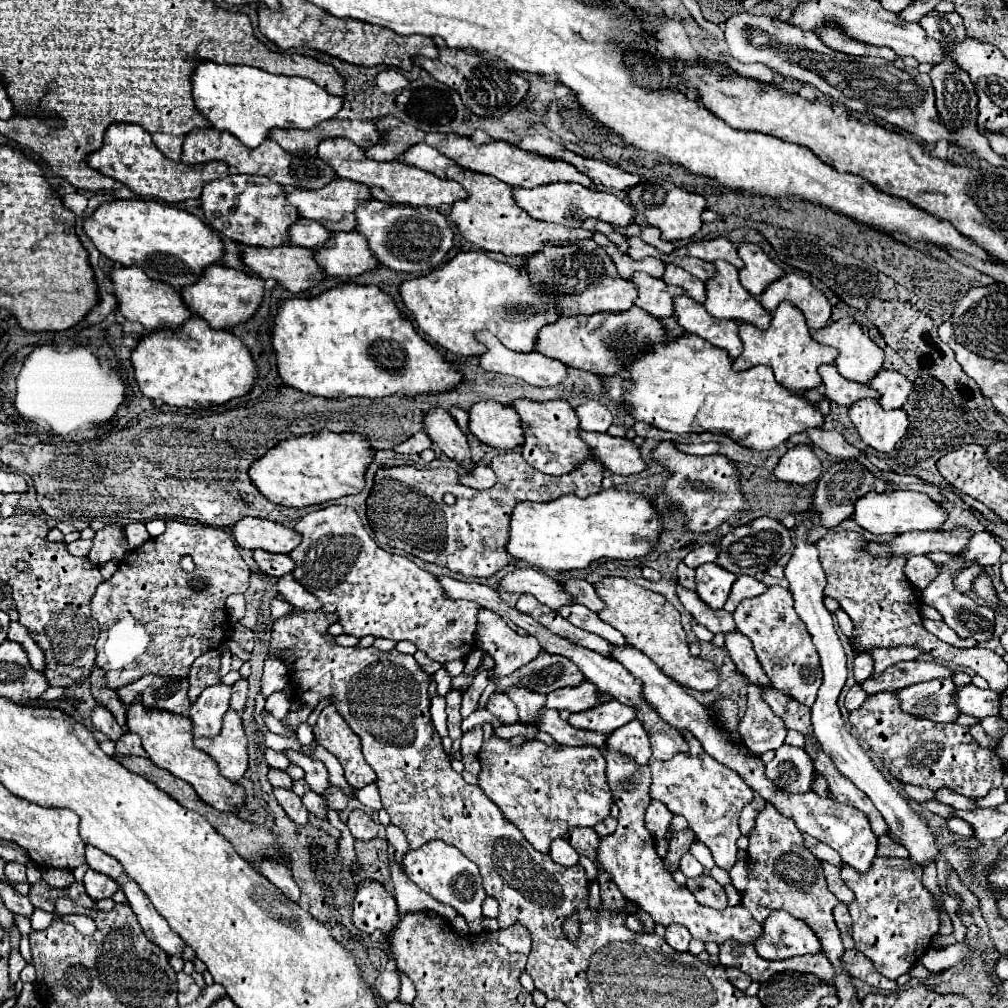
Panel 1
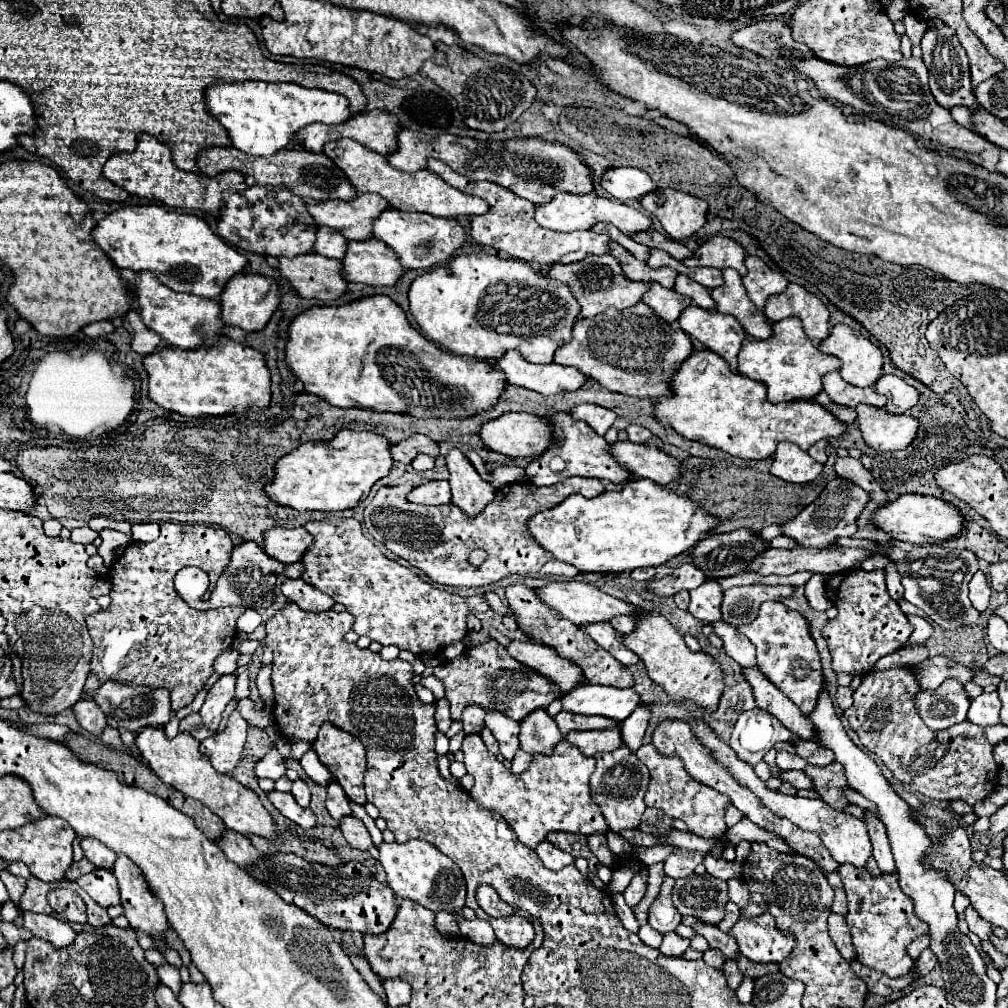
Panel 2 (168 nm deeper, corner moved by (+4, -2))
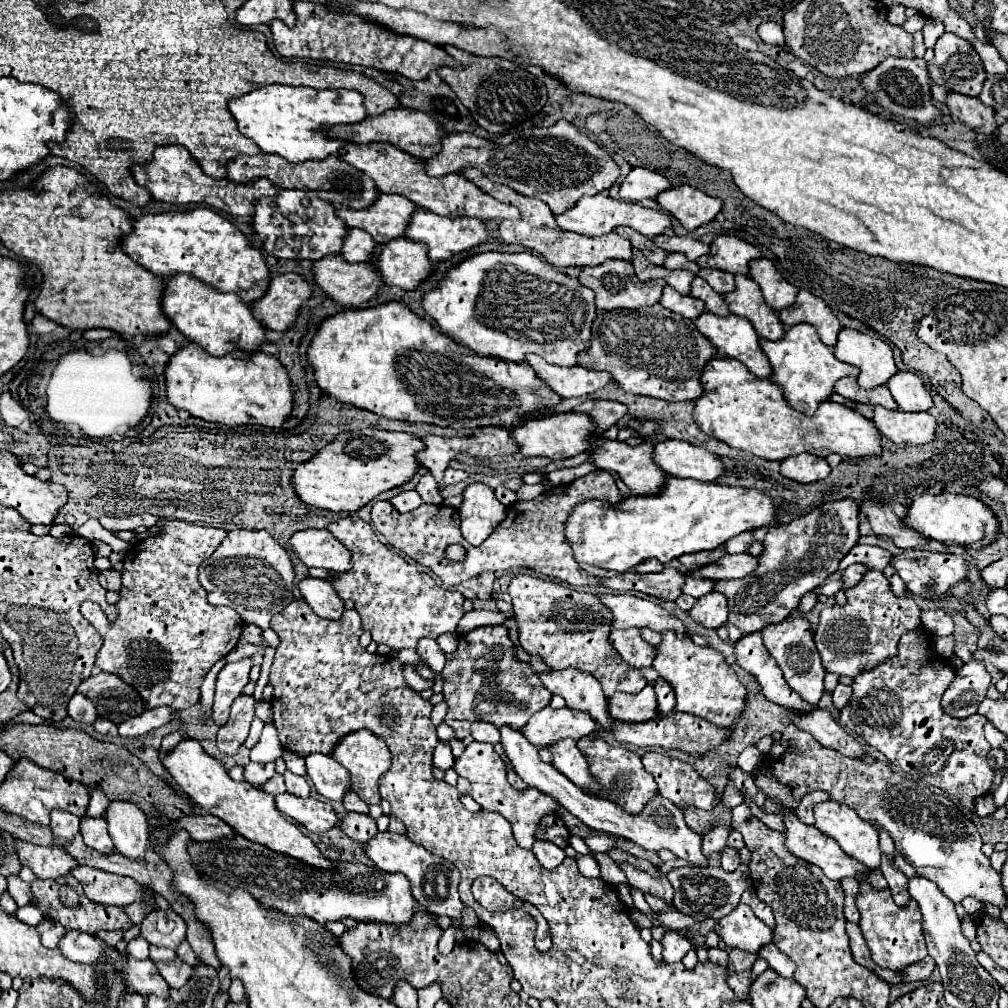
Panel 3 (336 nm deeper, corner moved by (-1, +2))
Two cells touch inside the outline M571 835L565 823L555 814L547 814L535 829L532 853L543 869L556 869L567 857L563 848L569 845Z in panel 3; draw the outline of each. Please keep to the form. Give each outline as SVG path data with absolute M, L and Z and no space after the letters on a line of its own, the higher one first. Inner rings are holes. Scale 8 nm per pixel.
M547 814L538 822L538 828L535 829L535 840L551 841L560 848L566 848L569 845L568 837L571 835L565 823L555 814Z
M535 840L532 846L532 853L543 869L556 869L567 857L563 848L556 846L551 841Z

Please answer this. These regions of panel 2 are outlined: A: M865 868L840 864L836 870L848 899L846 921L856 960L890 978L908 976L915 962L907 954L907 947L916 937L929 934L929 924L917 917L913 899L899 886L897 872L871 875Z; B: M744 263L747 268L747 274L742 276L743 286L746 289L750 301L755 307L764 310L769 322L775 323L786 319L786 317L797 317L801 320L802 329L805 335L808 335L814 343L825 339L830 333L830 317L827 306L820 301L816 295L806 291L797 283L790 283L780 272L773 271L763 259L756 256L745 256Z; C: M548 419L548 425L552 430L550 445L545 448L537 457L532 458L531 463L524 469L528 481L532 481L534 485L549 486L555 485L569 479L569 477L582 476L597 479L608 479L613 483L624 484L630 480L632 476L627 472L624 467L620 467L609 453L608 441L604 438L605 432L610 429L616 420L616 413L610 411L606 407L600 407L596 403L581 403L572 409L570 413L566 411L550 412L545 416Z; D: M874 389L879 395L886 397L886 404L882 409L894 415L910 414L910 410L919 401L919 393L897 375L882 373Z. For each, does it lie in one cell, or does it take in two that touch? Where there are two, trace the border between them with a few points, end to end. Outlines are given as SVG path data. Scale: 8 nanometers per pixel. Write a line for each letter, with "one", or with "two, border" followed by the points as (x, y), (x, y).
A: one
B: two, border (789, 283), (781, 292), (770, 295), (766, 299), (763, 306), (764, 309)
C: two, border (570, 411), (572, 416), (583, 420), (595, 432), (603, 436)
D: one

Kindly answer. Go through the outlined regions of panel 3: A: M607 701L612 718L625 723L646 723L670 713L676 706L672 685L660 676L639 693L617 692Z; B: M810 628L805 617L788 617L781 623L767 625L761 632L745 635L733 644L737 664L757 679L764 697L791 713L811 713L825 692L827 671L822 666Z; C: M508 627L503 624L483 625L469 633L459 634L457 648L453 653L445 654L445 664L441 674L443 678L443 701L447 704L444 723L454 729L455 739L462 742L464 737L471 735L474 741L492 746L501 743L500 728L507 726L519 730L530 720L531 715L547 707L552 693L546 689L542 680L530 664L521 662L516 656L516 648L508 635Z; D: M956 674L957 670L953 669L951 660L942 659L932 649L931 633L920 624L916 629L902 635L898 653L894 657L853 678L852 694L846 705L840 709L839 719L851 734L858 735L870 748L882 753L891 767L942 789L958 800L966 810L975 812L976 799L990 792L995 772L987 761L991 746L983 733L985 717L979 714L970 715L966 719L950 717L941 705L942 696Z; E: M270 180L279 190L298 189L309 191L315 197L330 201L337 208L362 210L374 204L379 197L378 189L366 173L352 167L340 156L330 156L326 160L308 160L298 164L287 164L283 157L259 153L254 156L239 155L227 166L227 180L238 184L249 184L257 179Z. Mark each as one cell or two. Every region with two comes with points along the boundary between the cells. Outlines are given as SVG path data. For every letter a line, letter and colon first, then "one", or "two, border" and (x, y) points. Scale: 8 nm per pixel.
A: two, border (652, 683), (656, 699), (659, 715)
B: two, border (761, 632), (763, 644), (777, 663), (785, 682), (804, 700), (815, 705)
C: two, border (499, 729), (490, 722), (476, 720), (470, 726), (471, 734)
D: one
E: one

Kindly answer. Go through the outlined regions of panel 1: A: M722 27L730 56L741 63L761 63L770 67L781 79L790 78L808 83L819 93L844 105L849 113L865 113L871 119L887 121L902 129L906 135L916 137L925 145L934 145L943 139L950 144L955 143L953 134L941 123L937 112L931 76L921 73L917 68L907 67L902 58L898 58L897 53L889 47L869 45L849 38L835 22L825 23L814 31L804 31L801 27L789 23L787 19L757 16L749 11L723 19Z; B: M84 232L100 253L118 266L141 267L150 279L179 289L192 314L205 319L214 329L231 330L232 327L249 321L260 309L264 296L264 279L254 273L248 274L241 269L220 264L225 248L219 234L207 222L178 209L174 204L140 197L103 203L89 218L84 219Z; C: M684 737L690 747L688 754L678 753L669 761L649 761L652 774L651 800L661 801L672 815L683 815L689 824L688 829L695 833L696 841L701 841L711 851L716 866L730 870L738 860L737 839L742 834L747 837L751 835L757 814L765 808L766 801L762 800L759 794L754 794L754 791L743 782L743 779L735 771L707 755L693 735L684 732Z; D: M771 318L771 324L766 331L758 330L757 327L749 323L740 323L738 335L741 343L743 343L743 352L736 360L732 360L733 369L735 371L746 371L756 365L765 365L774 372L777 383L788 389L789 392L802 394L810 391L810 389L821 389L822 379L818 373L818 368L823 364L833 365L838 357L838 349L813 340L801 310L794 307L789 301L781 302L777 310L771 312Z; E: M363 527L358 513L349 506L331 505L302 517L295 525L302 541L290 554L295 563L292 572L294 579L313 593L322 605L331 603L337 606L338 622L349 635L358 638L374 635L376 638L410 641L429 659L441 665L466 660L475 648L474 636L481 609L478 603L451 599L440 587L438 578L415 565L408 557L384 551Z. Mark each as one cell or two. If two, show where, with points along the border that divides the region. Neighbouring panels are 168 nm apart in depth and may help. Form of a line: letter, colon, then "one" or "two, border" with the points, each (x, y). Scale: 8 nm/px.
A: two, border (813, 32), (834, 50), (853, 55), (880, 56), (887, 60), (897, 58)
B: two, border (219, 262), (211, 264), (192, 284), (179, 289)
C: two, border (754, 794), (753, 798), (738, 815), (737, 823), (741, 834)
D: one
E: one

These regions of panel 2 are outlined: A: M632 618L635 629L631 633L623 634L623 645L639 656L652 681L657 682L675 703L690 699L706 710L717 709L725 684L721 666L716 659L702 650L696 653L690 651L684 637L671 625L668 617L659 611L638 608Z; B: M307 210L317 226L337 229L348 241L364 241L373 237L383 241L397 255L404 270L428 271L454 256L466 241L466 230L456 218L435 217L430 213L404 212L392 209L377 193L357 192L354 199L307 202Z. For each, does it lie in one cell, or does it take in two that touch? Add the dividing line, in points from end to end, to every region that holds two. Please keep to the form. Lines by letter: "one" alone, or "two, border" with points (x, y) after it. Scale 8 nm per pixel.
A: one
B: two, border (389, 208), (385, 208), (371, 222), (372, 236)

